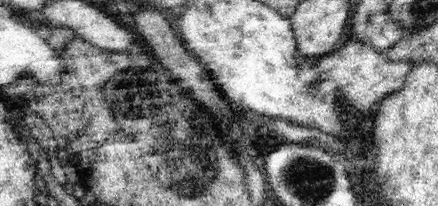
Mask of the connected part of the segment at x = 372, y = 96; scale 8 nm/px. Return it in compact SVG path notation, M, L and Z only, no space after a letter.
M349 39L347 45L339 51L315 59L313 67L319 71L319 81L329 79L337 83L337 95L341 99L341 105L359 113L367 113L375 107L375 103L385 101L391 93L397 93L403 87L407 73L413 69L407 63L391 63L387 61L385 53L375 53L373 49L367 49L353 39Z

